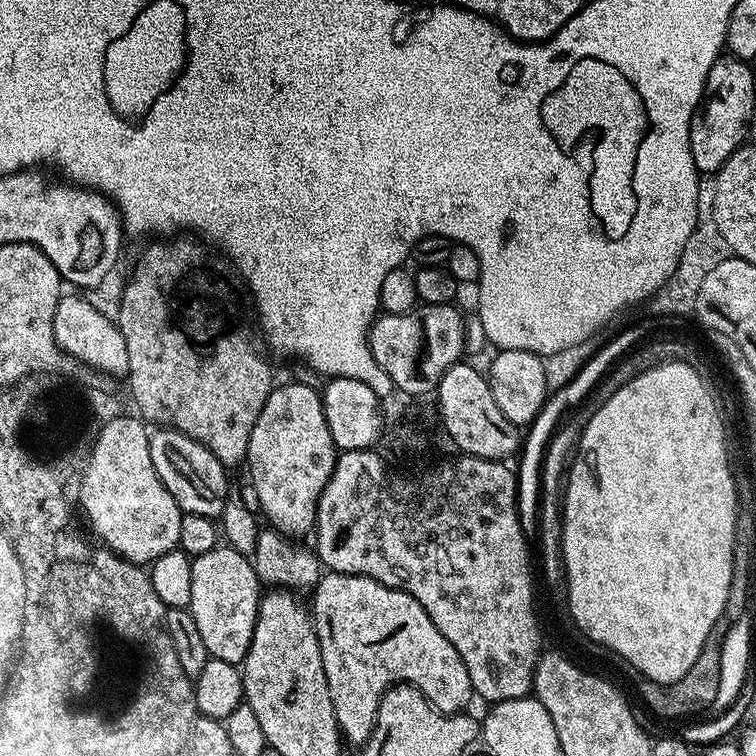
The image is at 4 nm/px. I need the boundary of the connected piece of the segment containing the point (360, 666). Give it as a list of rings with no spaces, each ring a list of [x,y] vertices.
[[[340,572],[321,575],[312,594],[310,620],[320,643],[332,710],[347,743],[349,740],[350,743],[356,744],[355,746],[363,745],[372,732],[372,723],[376,719],[381,696],[389,686],[397,682],[419,688],[428,703],[442,712],[451,714],[467,709],[468,699],[473,699],[474,693],[462,658],[458,658],[454,646],[450,646],[450,642],[442,638],[442,632],[430,622],[426,612],[412,596],[396,588],[387,588],[377,580],[371,580],[369,576],[343,576]]]

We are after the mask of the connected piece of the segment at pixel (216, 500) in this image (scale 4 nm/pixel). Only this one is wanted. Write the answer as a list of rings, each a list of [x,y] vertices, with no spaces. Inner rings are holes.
[[[160,430],[151,437],[150,458],[154,462],[154,470],[170,490],[170,498],[179,506],[181,513],[220,518],[223,514],[224,503],[227,502],[228,487],[230,480],[226,475],[224,465],[200,444],[192,443],[192,439],[180,432]],[[180,448],[180,452],[178,449]]]

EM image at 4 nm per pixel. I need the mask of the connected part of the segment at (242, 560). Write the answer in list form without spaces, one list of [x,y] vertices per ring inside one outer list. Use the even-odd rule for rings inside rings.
[[[215,546],[208,553],[192,560],[190,574],[190,602],[187,611],[192,613],[192,625],[202,638],[209,657],[213,660],[230,662],[239,665],[248,655],[248,647],[252,645],[252,635],[256,629],[256,619],[260,613],[262,585],[256,577],[253,561],[229,546]]]

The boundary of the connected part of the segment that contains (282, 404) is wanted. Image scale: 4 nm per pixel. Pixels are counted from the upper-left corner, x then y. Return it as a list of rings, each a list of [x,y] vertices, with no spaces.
[[[308,384],[273,387],[250,434],[246,469],[252,475],[249,477],[254,490],[258,490],[263,519],[268,519],[280,536],[304,536],[315,529],[316,508],[336,469],[337,455],[321,393]]]

